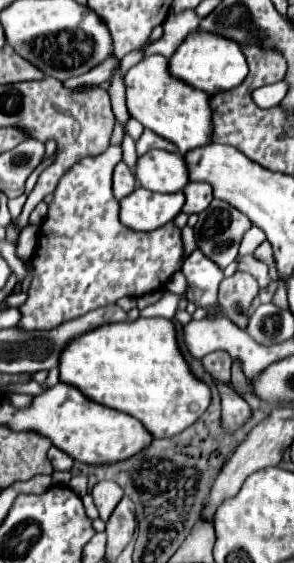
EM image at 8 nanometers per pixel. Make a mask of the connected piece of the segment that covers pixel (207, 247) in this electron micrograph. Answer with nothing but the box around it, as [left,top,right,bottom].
[194,200,252,270]

